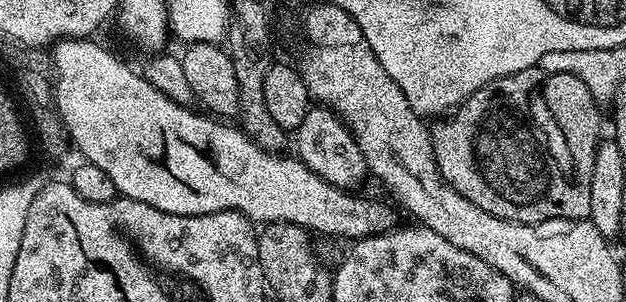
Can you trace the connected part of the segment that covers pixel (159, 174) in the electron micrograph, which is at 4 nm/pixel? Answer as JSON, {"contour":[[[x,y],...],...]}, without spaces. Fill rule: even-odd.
{"contour":[[[68,38],[58,41],[50,49],[49,55],[53,65],[55,109],[59,111],[59,116],[63,119],[63,125],[67,128],[70,143],[74,147],[75,144],[79,147],[79,152],[83,155],[80,157],[86,163],[93,166],[101,166],[101,170],[105,170],[105,174],[109,174],[109,178],[113,178],[113,186],[120,197],[136,200],[137,202],[145,202],[157,210],[168,212],[169,214],[177,214],[178,216],[200,216],[201,214],[213,214],[214,212],[240,212],[248,220],[259,226],[289,222],[308,229],[315,234],[324,232],[327,236],[344,236],[347,242],[364,240],[367,236],[377,236],[382,232],[390,232],[392,228],[396,227],[395,212],[389,205],[382,204],[379,200],[366,200],[363,196],[355,196],[359,194],[354,191],[344,190],[325,182],[323,178],[313,174],[313,170],[309,170],[309,166],[305,166],[302,160],[294,155],[291,155],[291,157],[287,156],[288,154],[267,152],[261,145],[256,144],[254,140],[244,134],[242,127],[236,126],[234,123],[224,122],[222,119],[216,118],[211,114],[204,114],[202,111],[199,111],[200,113],[194,112],[194,107],[178,104],[169,98],[165,98],[165,94],[161,94],[161,90],[157,90],[157,86],[149,83],[136,69],[134,72],[125,61],[114,56],[109,49],[102,48],[95,41],[95,38]]]}

